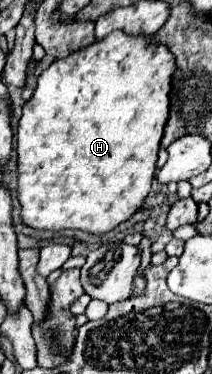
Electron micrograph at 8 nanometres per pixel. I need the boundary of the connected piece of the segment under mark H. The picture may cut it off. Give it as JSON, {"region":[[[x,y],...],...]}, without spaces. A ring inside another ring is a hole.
{"region":[[[112,31],[100,41],[82,47],[80,51],[72,51],[64,59],[56,59],[36,81],[36,89],[32,99],[22,109],[22,119],[18,123],[18,199],[22,205],[22,219],[26,225],[36,229],[60,231],[60,229],[84,229],[96,235],[102,235],[140,209],[142,201],[150,193],[150,185],[154,179],[156,157],[160,149],[160,139],[164,135],[164,127],[170,115],[170,93],[172,93],[172,75],[176,71],[176,59],[162,43],[154,41],[154,35],[148,39],[140,39],[138,35],[124,35],[124,31]]]}

